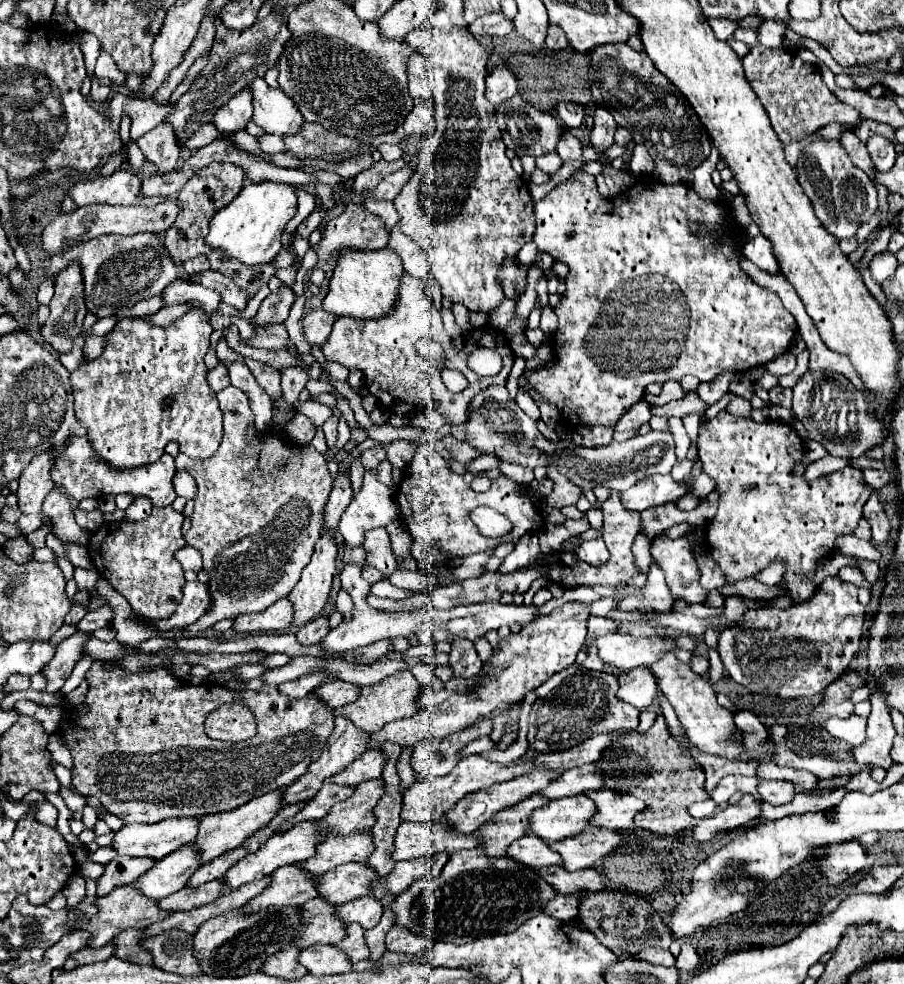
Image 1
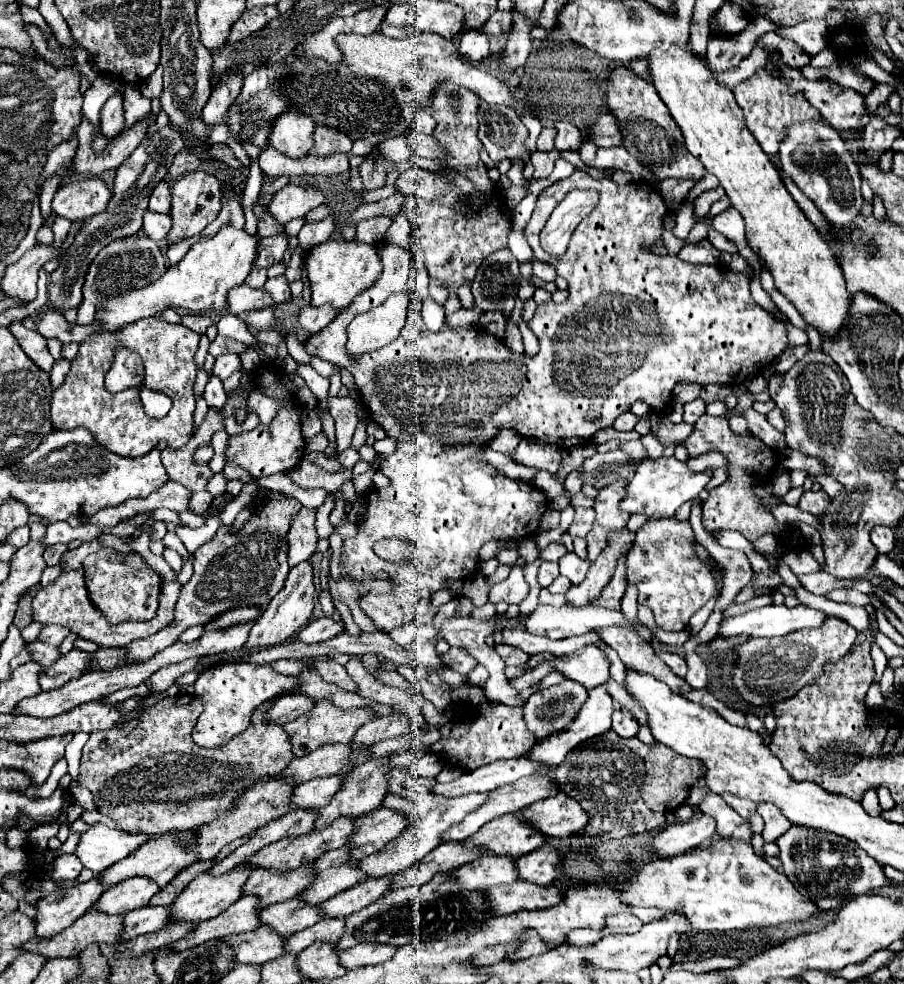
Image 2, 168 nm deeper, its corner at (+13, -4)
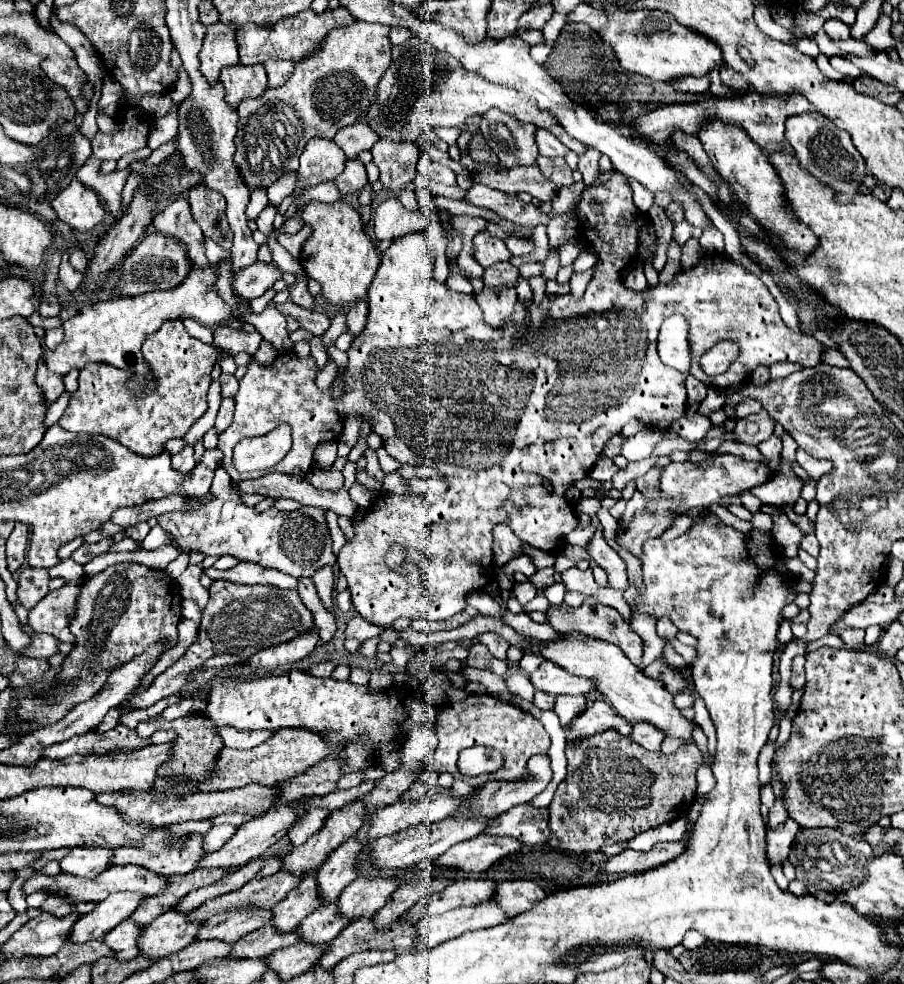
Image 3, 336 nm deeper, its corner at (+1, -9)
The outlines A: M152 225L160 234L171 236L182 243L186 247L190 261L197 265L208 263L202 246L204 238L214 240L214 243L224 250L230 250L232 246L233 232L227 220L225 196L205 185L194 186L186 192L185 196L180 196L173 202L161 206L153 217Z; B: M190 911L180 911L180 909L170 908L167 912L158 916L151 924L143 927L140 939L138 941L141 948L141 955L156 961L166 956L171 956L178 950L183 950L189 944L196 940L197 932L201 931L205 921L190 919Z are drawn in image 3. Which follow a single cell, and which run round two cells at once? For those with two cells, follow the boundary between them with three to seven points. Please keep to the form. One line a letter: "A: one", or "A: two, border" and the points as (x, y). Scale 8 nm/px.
A: two, border (185, 196), (192, 218), (204, 237)
B: one

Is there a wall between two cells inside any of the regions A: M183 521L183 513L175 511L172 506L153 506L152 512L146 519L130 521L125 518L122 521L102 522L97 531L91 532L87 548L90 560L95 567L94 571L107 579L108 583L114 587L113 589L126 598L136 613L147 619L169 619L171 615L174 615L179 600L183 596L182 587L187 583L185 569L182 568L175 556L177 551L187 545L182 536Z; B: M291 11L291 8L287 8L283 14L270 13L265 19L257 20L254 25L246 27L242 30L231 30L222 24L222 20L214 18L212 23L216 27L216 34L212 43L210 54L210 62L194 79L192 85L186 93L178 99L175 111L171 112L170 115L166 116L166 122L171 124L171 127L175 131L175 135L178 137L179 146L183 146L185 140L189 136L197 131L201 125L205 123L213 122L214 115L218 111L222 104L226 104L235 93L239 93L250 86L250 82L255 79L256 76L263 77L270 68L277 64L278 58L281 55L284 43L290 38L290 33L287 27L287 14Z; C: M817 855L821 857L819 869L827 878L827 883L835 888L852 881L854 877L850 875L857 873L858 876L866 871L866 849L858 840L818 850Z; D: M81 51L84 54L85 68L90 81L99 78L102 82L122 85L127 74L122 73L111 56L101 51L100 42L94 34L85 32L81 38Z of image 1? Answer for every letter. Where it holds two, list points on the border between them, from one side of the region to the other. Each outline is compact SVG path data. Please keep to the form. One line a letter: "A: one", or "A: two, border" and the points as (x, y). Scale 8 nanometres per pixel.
A: one
B: one
C: one
D: two, border (100, 50), (94, 68), (94, 73), (97, 77)

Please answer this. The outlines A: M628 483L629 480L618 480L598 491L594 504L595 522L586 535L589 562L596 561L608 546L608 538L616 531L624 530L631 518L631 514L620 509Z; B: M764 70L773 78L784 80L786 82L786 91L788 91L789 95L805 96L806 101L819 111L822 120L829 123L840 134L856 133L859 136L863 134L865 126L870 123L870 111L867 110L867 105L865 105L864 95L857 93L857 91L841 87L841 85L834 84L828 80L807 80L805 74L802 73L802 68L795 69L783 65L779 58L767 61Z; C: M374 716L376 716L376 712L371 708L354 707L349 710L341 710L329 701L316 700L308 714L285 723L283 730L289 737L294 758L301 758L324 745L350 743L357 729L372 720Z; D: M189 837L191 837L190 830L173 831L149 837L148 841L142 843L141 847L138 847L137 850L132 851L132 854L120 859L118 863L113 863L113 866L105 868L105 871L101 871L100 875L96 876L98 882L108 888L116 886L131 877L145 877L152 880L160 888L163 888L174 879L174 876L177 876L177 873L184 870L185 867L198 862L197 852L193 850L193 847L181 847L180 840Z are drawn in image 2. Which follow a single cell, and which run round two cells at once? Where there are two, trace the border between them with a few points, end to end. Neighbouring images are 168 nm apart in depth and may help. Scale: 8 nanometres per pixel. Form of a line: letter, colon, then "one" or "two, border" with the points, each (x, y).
A: one
B: one
C: one
D: one

